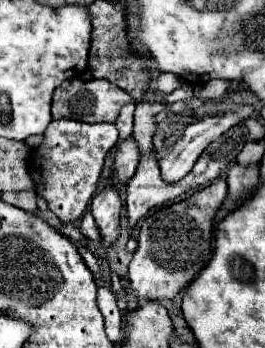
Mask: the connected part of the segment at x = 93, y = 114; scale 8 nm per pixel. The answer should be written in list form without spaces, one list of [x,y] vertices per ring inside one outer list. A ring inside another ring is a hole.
[[[78,78],[72,80],[64,80],[62,86],[54,92],[54,100],[52,100],[52,118],[60,120],[60,118],[70,118],[70,120],[78,120],[88,124],[100,122],[114,122],[118,118],[120,108],[130,100],[130,96],[120,90],[116,84],[108,82],[108,80],[90,80],[90,82],[82,82]]]

